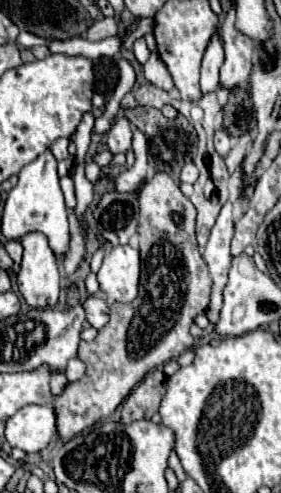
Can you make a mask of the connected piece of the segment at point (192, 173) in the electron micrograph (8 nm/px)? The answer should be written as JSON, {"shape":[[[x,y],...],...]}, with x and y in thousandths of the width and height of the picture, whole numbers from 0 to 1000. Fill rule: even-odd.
{"shape":[[[665,329],[665,333],[651,337],[651,345],[644,345],[644,369],[687,373],[701,361],[708,361],[708,345],[701,345],[701,337],[694,337],[687,329]]]}

